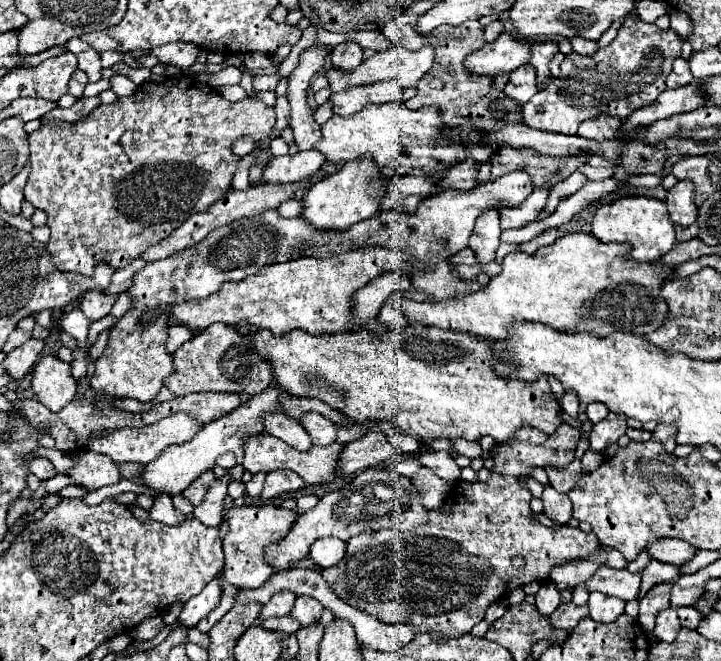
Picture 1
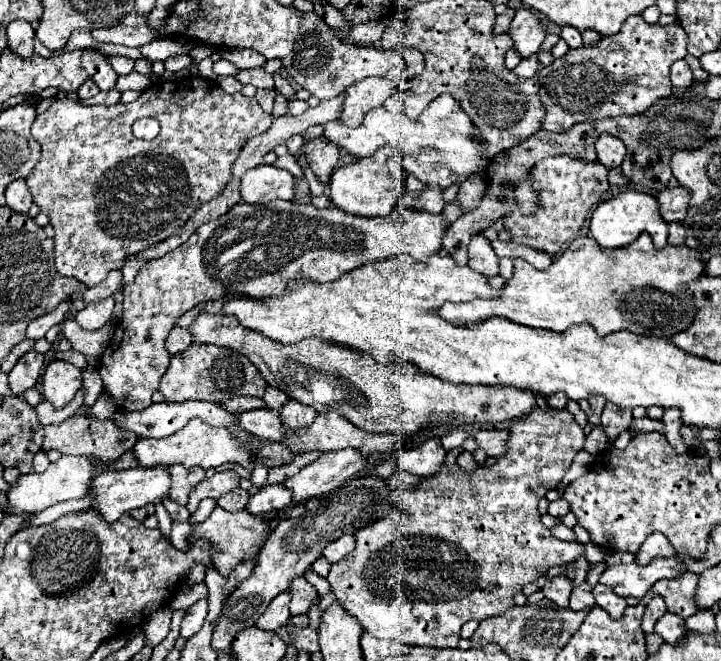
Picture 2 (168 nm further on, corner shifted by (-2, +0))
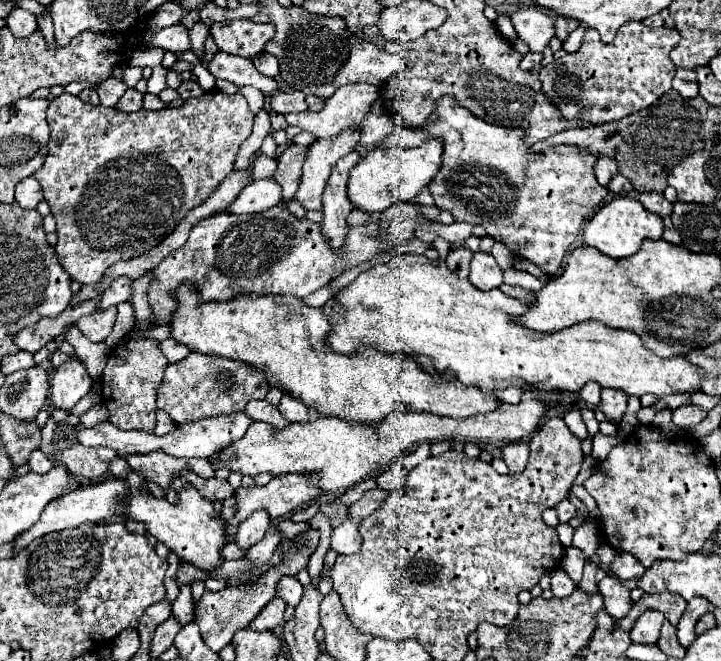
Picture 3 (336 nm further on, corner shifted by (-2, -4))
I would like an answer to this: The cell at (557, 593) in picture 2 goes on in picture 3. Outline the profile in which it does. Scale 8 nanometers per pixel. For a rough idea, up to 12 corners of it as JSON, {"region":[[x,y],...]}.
{"region":[[563,566],[551,572],[553,596],[565,598],[575,590]]}

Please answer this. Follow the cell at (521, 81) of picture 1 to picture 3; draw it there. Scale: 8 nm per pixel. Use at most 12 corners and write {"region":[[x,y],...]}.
{"region":[[527,52],[521,60],[521,70],[537,70],[543,54]]}

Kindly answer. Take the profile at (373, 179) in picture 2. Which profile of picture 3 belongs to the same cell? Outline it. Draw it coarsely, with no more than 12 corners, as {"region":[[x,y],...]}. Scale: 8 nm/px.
{"region":[[443,142],[373,148],[351,170],[355,208],[415,202],[441,166]]}

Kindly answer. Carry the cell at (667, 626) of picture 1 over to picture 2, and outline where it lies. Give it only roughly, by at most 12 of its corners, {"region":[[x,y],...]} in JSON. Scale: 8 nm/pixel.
{"region":[[663,614],[655,632],[667,642],[677,644],[687,632],[683,618]]}

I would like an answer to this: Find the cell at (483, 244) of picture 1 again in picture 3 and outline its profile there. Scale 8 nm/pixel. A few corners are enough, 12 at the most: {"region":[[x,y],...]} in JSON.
{"region":[[473,254],[469,282],[479,290],[503,284],[491,254]]}

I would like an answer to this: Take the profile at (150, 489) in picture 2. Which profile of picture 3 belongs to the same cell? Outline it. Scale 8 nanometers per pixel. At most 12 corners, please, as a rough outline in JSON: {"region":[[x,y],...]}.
{"region":[[123,480],[69,490],[13,542],[19,554],[49,532],[121,512]]}

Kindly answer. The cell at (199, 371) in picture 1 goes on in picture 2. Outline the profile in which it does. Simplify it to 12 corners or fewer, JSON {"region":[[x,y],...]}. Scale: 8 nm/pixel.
{"region":[[193,342],[171,356],[167,402],[263,396],[265,378],[229,348]]}

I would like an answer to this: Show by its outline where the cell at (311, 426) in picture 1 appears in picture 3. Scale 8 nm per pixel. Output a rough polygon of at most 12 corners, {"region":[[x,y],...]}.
{"region":[[291,394],[277,406],[287,422],[307,422],[309,410]]}

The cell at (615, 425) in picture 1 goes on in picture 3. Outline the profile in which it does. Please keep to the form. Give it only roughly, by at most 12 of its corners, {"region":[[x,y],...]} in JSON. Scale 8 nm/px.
{"region":[[601,390],[599,408],[607,418],[622,418],[623,390]]}

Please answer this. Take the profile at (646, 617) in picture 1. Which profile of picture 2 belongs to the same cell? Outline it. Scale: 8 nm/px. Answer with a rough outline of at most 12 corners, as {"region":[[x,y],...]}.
{"region":[[651,598],[643,614],[643,632],[653,632],[665,612],[663,598]]}

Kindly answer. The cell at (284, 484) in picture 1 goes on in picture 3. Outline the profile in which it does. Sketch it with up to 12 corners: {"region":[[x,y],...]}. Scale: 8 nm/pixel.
{"region":[[263,510],[239,526],[235,544],[247,552],[265,536],[271,518]]}

